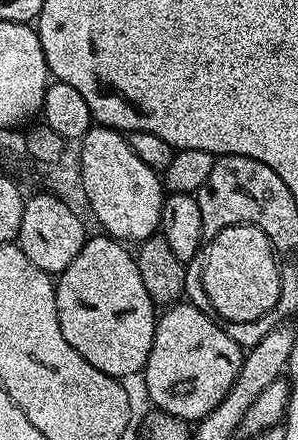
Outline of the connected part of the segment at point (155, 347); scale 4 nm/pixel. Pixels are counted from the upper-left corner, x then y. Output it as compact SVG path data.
M178 302L162 312L165 313L156 317L151 354L143 369L145 392L156 411L196 422L227 398L227 390L231 390L241 369L243 348L221 329L213 316L203 314L191 303Z

